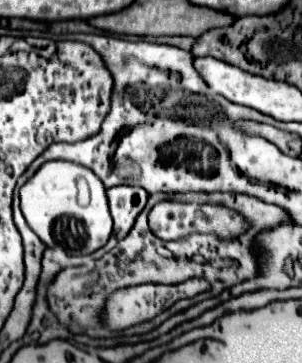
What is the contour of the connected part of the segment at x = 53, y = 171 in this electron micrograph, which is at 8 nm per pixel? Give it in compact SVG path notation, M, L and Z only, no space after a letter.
M63 160L45 162L21 186L21 212L45 246L61 246L69 256L85 256L99 250L113 230L101 180L89 168Z

